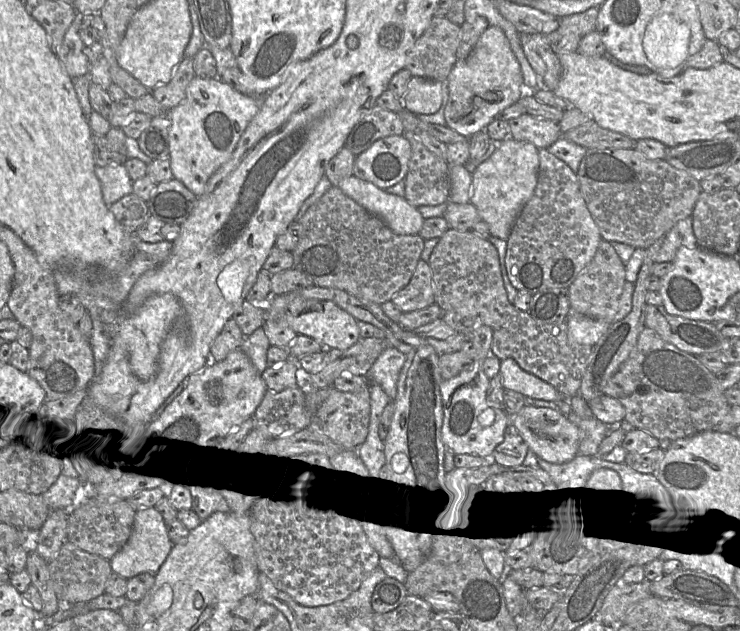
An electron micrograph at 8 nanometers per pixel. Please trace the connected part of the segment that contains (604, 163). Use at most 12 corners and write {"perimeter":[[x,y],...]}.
{"perimeter":[[587,149],[601,237],[646,250],[691,217],[700,181],[635,149]]}

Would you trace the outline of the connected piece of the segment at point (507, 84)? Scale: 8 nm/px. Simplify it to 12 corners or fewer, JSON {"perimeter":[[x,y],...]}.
{"perimeter":[[489,26],[447,83],[446,126],[485,131],[522,97],[503,30]]}

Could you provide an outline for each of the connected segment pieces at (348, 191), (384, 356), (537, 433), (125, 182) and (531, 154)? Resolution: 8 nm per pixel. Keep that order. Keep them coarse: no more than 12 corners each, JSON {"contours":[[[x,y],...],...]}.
{"contours":[[[354,175],[337,187],[396,234],[425,219],[404,197]],[[389,346],[366,375],[393,402],[405,361],[404,353]],[[525,406],[511,418],[538,460],[577,456],[581,430],[561,413]],[[124,164],[96,165],[108,206],[133,193]],[[508,138],[472,174],[470,203],[508,240],[534,194],[535,145]]]}

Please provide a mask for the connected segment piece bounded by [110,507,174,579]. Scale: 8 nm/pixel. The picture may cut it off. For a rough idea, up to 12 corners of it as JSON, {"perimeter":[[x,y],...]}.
{"perimeter":[[156,507],[136,512],[127,543],[110,559],[129,579],[156,574],[172,550]]}

